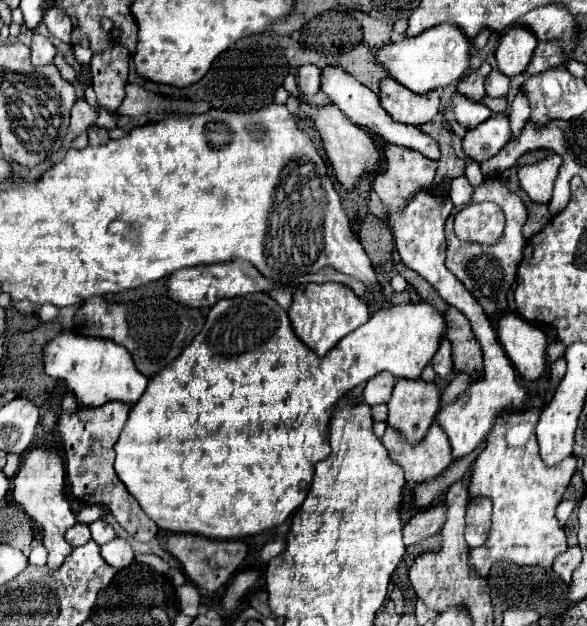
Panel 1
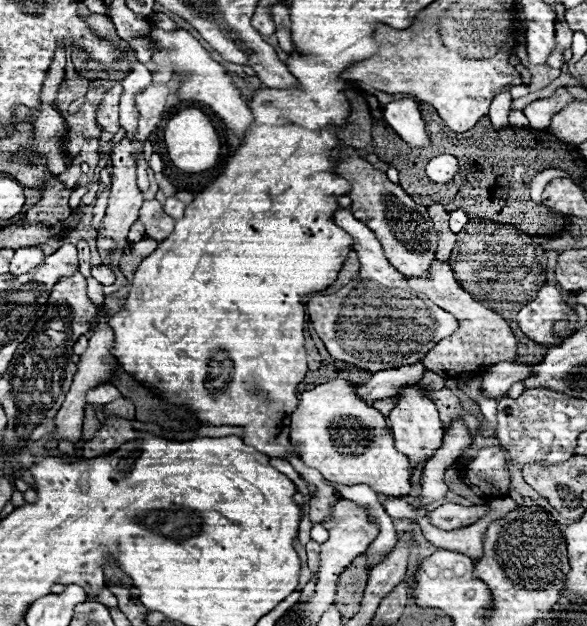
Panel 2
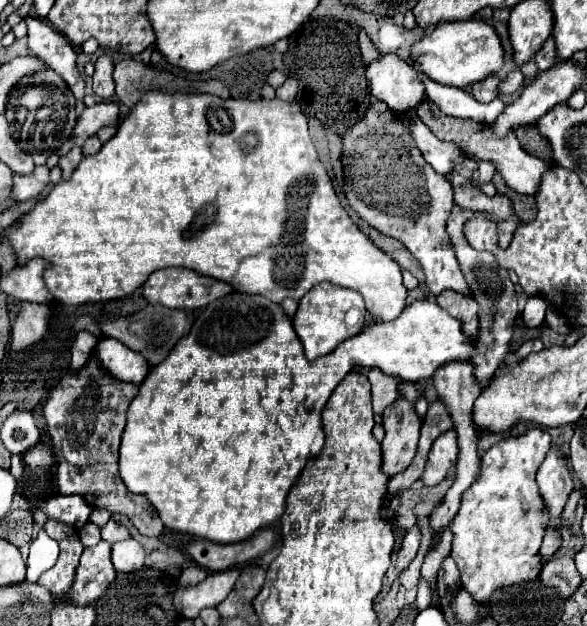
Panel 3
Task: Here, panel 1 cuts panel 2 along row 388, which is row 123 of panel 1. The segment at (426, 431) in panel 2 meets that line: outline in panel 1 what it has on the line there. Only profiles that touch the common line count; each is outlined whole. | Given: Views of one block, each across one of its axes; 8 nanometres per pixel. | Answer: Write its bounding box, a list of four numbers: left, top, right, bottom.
[380,76,440,126]

